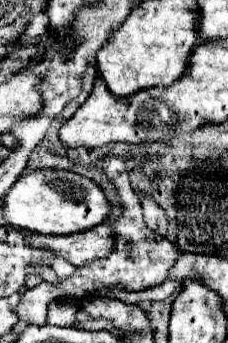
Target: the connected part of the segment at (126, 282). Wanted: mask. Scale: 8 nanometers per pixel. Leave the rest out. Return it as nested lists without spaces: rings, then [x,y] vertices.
[[[104,157],[100,161],[98,167],[108,181],[114,183],[114,189],[120,197],[120,205],[122,205],[122,215],[115,221],[111,222],[114,231],[115,247],[110,251],[110,255],[106,259],[96,259],[94,263],[86,263],[86,267],[76,267],[76,273],[60,283],[46,283],[42,281],[38,287],[28,289],[22,299],[20,305],[16,307],[18,311],[18,319],[32,323],[32,325],[46,325],[46,317],[48,317],[48,305],[52,301],[58,299],[86,299],[86,297],[106,297],[104,291],[112,289],[112,287],[120,287],[124,291],[144,291],[156,285],[162,285],[164,281],[168,281],[170,269],[174,267],[176,259],[178,259],[178,247],[170,241],[170,239],[158,239],[158,235],[154,235],[154,231],[150,231],[142,219],[142,209],[140,209],[140,201],[130,185],[130,177],[126,171],[126,165],[122,163],[122,159],[118,157]]]

